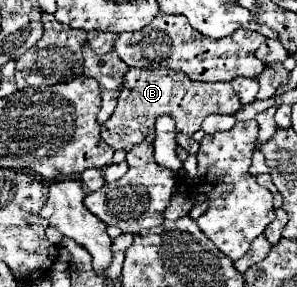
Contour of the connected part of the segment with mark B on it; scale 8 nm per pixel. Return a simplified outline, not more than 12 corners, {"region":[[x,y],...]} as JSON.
{"region":[[128,68],[102,140],[128,152],[174,118],[194,134],[210,114],[236,114],[228,82],[172,68]]}

